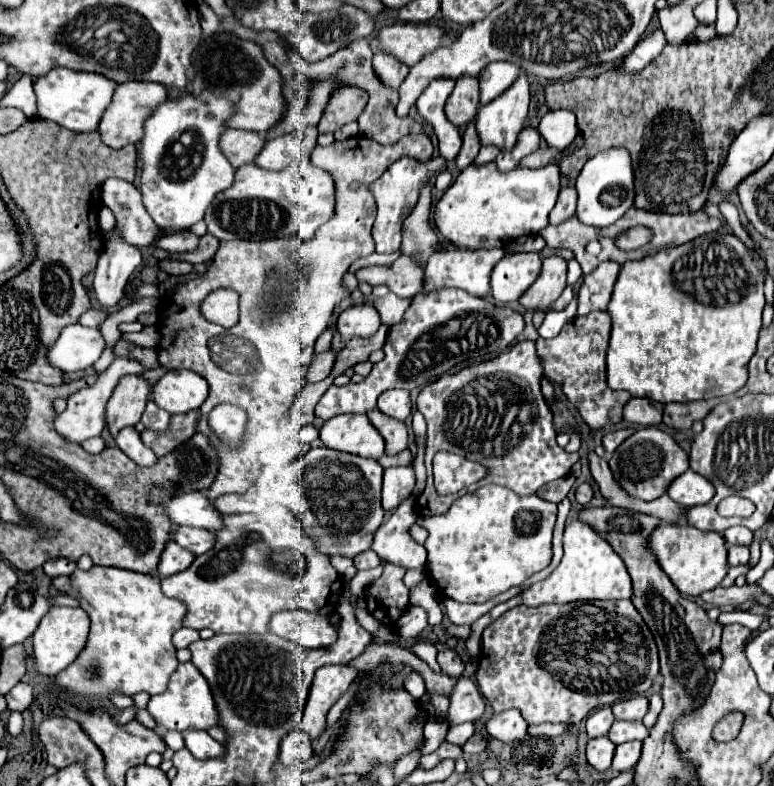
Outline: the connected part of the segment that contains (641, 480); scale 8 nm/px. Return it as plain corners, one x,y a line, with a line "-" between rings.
642,427
614,451
608,465
614,479
628,495
642,501
652,501
666,493
668,485
690,467
690,461
686,451
680,449
680,445
666,431
658,427

